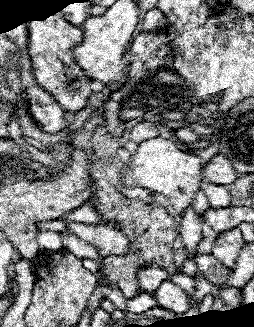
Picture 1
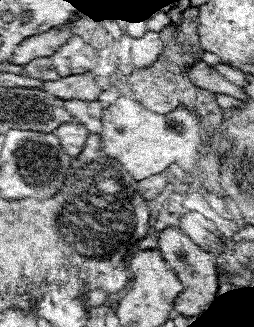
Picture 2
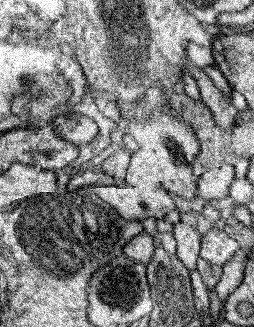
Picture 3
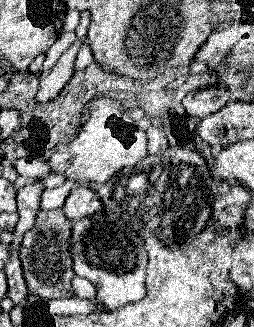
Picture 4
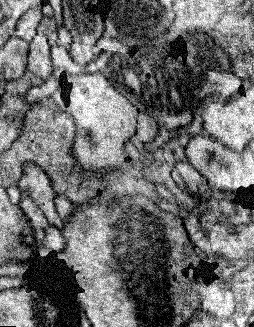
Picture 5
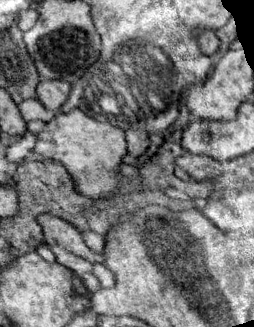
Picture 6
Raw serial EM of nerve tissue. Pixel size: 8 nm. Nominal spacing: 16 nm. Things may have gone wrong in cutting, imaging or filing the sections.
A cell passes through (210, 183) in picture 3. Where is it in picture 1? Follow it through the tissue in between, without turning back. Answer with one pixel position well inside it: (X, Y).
(149, 278)

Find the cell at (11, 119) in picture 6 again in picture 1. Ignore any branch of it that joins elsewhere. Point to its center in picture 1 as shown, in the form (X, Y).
(220, 219)

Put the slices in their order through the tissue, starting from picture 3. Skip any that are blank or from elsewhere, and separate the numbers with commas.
3, 2, 5, 6, 4, 1

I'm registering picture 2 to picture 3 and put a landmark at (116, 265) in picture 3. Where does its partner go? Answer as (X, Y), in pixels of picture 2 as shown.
(61, 167)

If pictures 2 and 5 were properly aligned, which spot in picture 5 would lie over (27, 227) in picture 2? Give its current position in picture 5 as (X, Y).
(200, 1)

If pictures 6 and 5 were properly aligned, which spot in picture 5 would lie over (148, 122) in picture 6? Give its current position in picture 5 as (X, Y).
(161, 114)

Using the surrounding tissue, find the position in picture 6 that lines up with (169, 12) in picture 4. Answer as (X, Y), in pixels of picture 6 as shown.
(198, 267)

